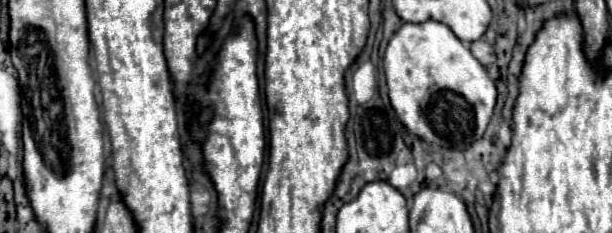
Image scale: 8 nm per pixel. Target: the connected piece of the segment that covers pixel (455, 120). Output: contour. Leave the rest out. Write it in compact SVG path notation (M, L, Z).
M440 21L402 23L384 53L390 103L406 129L440 147L466 149L480 139L496 107L496 85L470 49Z

